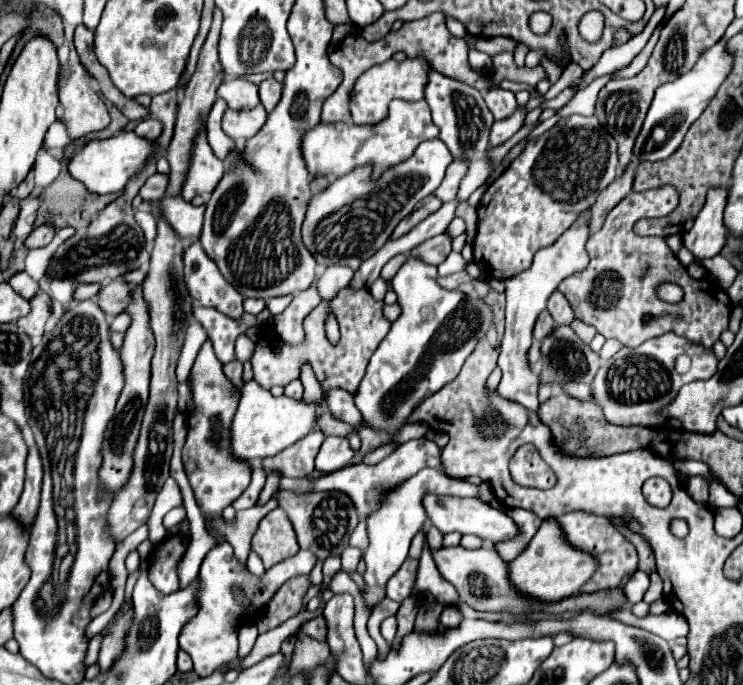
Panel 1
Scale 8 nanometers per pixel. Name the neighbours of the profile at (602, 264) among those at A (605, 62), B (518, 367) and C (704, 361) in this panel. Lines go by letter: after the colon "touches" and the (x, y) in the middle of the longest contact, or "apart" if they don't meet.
A: apart
B: touches (583, 268)
C: touches (675, 335)

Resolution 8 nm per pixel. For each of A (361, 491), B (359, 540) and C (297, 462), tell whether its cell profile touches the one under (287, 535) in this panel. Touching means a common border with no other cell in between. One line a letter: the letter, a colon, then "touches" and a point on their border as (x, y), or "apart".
A: apart
B: apart
C: apart

